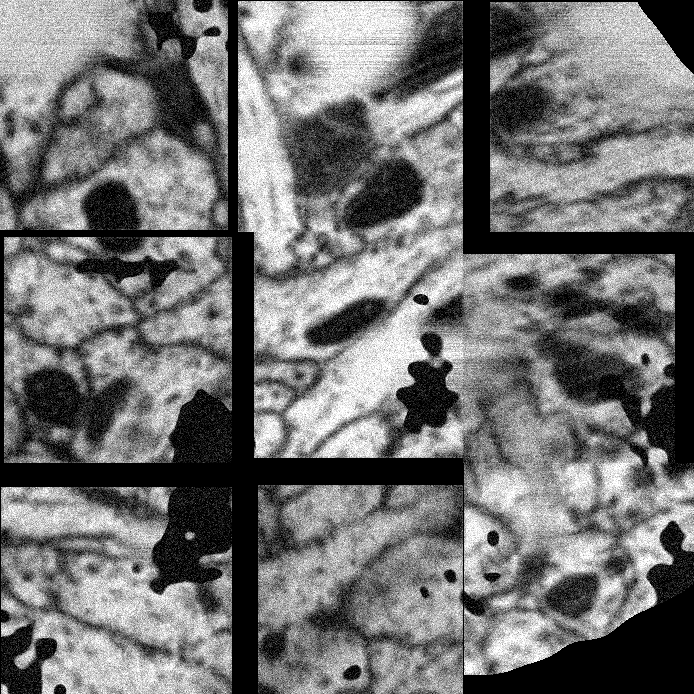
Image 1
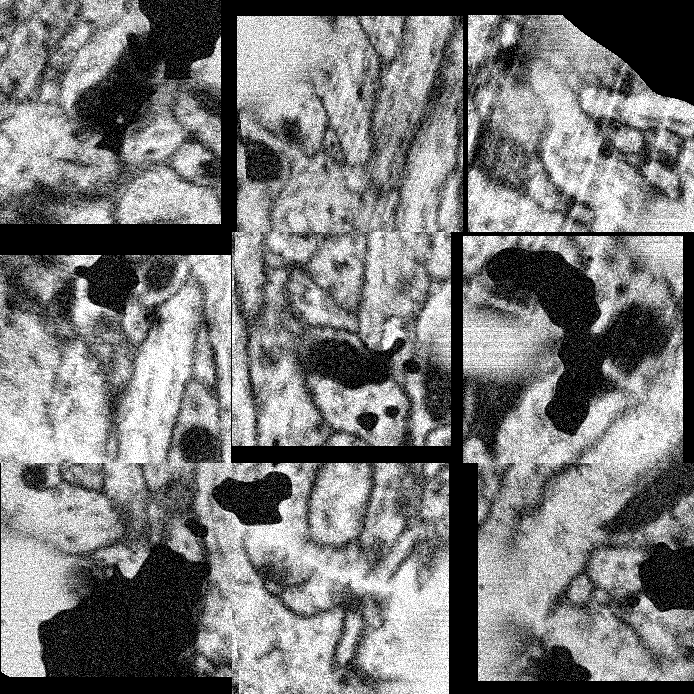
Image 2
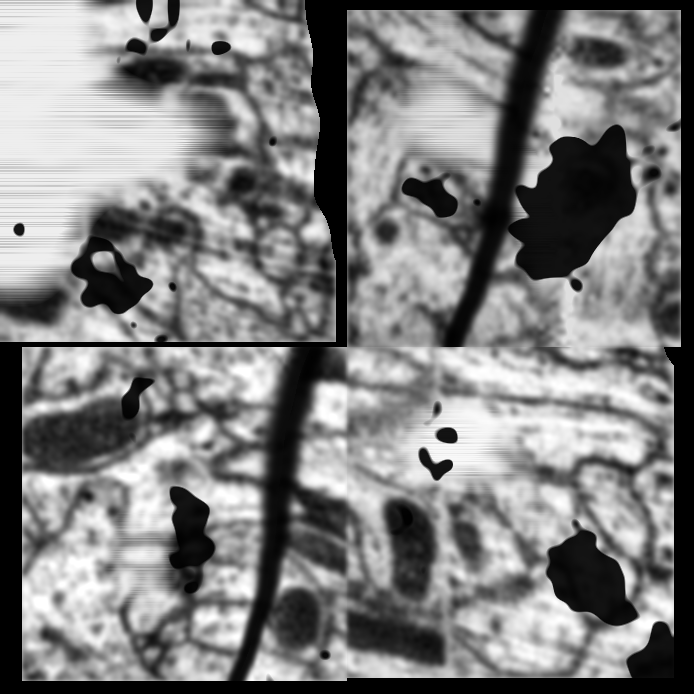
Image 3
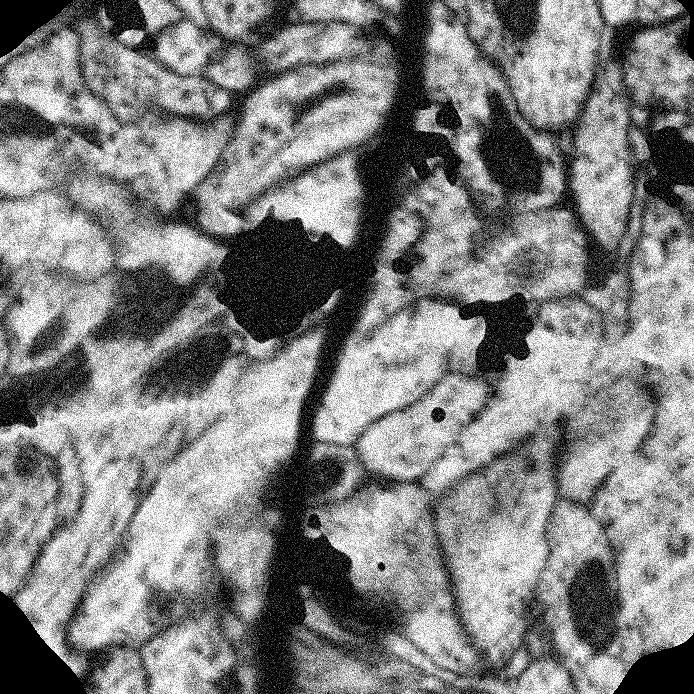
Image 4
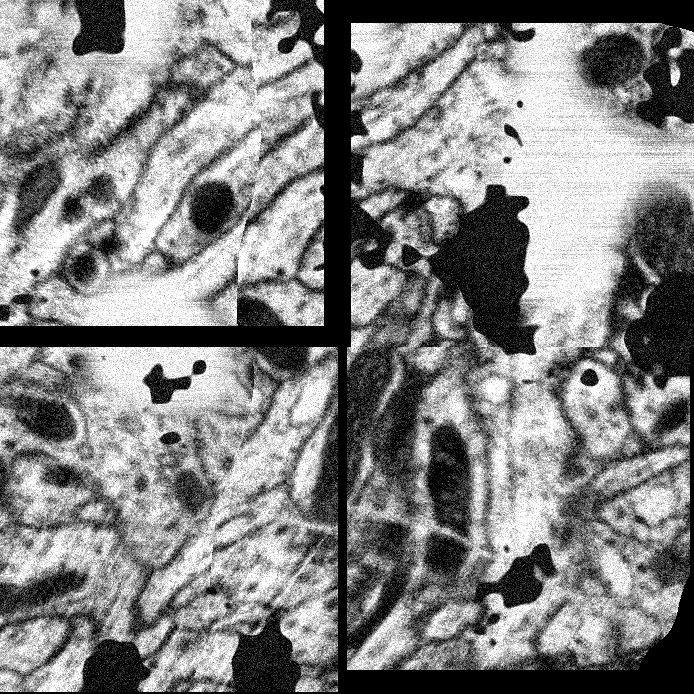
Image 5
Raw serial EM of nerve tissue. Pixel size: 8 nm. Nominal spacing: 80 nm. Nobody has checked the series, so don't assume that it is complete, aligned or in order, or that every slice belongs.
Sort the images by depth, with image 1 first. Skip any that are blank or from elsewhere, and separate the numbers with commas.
1, 4, 3, 2, 5

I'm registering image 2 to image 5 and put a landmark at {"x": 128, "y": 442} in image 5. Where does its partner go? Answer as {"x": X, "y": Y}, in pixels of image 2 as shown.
{"x": 307, "y": 210}

